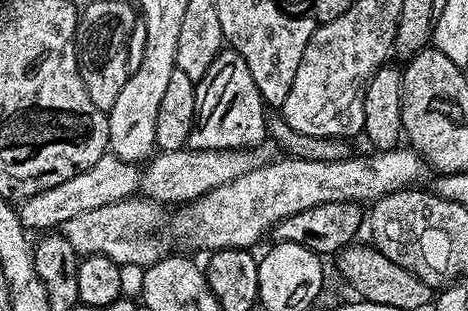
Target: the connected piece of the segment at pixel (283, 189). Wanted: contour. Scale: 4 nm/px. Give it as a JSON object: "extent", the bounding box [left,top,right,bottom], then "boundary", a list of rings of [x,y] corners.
{"extent":[174,146,428,250],"boundary":[[[409,146],[371,153],[371,156],[354,154],[344,160],[275,159],[179,207],[175,211],[178,213],[174,216],[174,232],[190,248],[250,250],[265,232],[267,235],[284,218],[300,214],[300,210],[312,210],[312,206],[324,202],[380,200],[393,192],[421,185],[419,183],[428,173],[426,161]]]}

